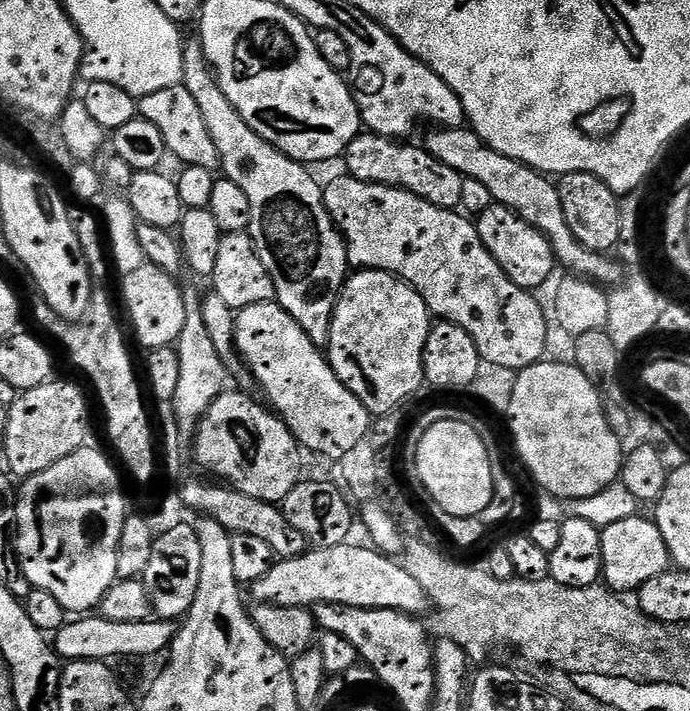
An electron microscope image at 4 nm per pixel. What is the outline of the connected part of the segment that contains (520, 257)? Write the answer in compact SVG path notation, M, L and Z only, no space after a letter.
M493 202L490 210L475 217L474 223L486 250L502 266L505 276L510 278L518 287L533 290L549 278L558 265L556 255L552 253L552 243L548 237L530 226L516 212L511 212L506 206Z

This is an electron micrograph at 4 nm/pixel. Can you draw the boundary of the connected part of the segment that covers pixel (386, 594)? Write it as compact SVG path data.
M345 542L333 548L318 548L305 550L300 556L289 560L277 559L272 569L262 578L258 578L256 584L251 585L253 601L261 604L273 604L274 606L290 606L291 608L311 609L317 604L341 604L342 606L354 606L355 608L385 608L395 612L404 612L413 618L423 617L424 611L429 611L430 601L426 590L422 590L421 584L416 581L414 574L410 574L404 568L403 563L396 564L391 555L385 554L375 547L359 548L353 542Z

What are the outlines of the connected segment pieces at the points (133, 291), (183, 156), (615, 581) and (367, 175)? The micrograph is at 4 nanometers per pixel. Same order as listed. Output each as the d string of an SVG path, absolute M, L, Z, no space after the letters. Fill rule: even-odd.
M147 262L138 266L134 274L123 277L122 283L124 283L124 304L128 307L132 328L136 331L137 338L145 344L145 349L175 345L186 323L186 308L183 305L181 285L173 276Z
M183 82L166 86L166 90L154 90L154 94L141 95L138 116L162 133L162 142L166 142L171 159L181 160L179 163L184 166L202 166L202 170L214 173L221 171L218 146L214 146L214 138L210 138L210 130L206 130L206 122L198 111L198 105Z
M643 514L622 518L622 522L614 522L610 526L603 528L600 537L602 538L602 562L604 563L602 580L611 591L617 594L625 594L624 592L635 593L643 584L650 582L650 578L658 578L663 572L669 571L668 547L658 530L655 519L648 517L647 520Z
M365 131L363 134L356 136L354 142L350 142L350 146L344 151L342 163L348 167L345 168L347 175L358 178L367 184L381 184L391 188L401 188L439 208L459 209L462 202L462 182L465 177L458 174L458 170L453 170L443 162L438 162L438 158L434 158L434 154L430 154L428 149L419 143L416 143L417 145L408 143L412 142L401 142L391 136L380 136L376 132Z

